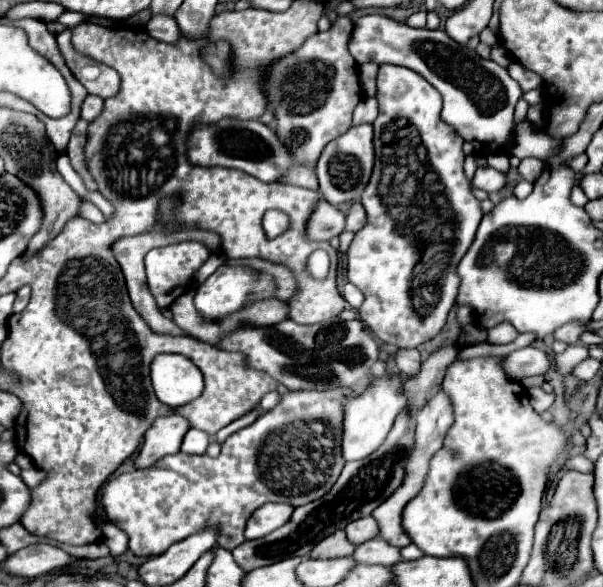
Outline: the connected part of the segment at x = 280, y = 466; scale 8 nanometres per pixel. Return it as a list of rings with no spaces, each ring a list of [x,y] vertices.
[[[336,388],[330,392],[298,390],[282,394],[280,402],[272,410],[264,412],[254,424],[228,436],[218,458],[210,458],[208,454],[178,452],[164,456],[150,468],[110,478],[100,490],[104,512],[116,526],[128,532],[130,550],[136,556],[158,556],[172,544],[206,528],[218,530],[218,546],[234,550],[246,540],[246,522],[262,504],[286,502],[292,506],[302,506],[330,492],[346,464],[342,458],[342,410],[348,398],[352,398],[352,392],[352,388]]]

